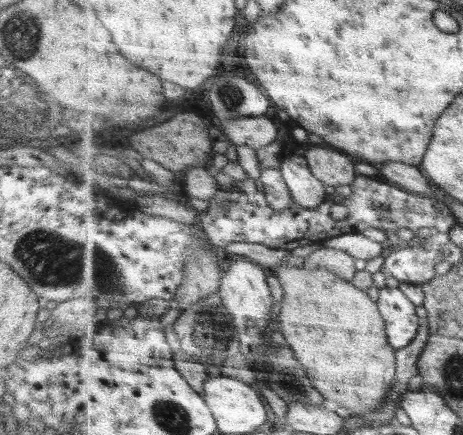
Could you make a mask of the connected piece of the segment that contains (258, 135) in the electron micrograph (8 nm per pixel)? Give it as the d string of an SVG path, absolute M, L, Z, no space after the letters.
M266 115L237 118L233 122L220 125L223 127L224 134L237 147L244 145L255 149L265 148L277 142L279 136L279 128L275 126L272 118Z

